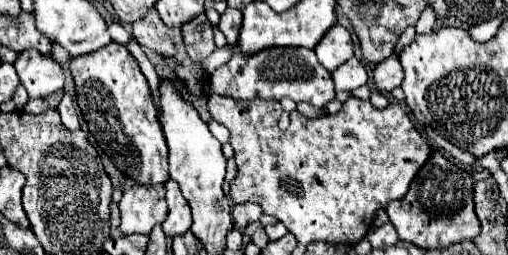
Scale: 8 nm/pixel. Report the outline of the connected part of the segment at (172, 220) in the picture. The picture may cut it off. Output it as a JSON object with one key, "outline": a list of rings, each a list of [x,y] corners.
{"outline":[[[169,180],[165,184],[165,188],[167,188],[165,200],[167,200],[167,206],[169,206],[169,214],[163,222],[163,232],[165,232],[165,236],[173,238],[173,236],[183,234],[191,228],[191,210],[187,206],[187,200],[183,198],[177,182]]]}

